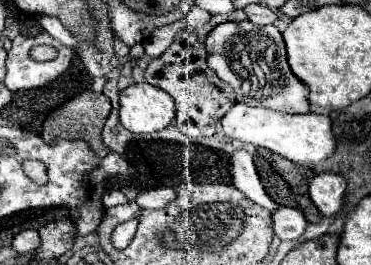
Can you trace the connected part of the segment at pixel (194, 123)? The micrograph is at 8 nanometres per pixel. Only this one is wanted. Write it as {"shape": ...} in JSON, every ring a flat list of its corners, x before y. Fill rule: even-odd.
{"shape":[[197,27,183,29,173,45,157,59,149,63,145,69,147,83,167,91,175,103,177,103,177,115,175,125,181,129,181,133,187,133,189,137,211,137,217,131,219,119,231,109,235,103,233,89,219,81,213,71,207,67,207,53,205,53,205,39,199,39]]}

